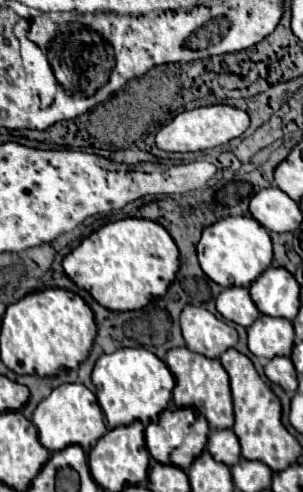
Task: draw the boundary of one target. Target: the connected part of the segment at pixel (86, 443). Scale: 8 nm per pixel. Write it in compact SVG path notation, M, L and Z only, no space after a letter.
M61 384L55 388L33 412L33 424L39 432L39 442L51 450L63 450L69 444L79 444L83 450L89 450L101 434L105 434L107 426L103 422L103 410L97 402L97 396L83 384Z

